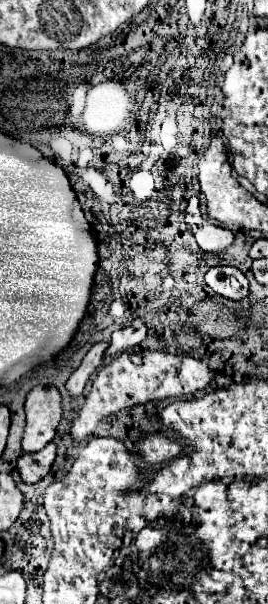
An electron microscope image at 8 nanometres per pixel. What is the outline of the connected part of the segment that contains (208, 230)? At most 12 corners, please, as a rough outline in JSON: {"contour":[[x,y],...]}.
{"contour":[[189,198],[185,222],[205,252],[233,244],[233,232],[205,220]]}

